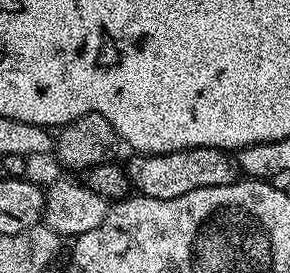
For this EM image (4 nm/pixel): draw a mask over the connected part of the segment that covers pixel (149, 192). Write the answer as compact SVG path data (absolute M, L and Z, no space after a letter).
M184 148L178 152L154 156L137 154L132 158L134 160L127 164L129 183L140 195L147 198L179 198L179 194L191 194L191 190L232 184L239 176L234 157L220 148Z

